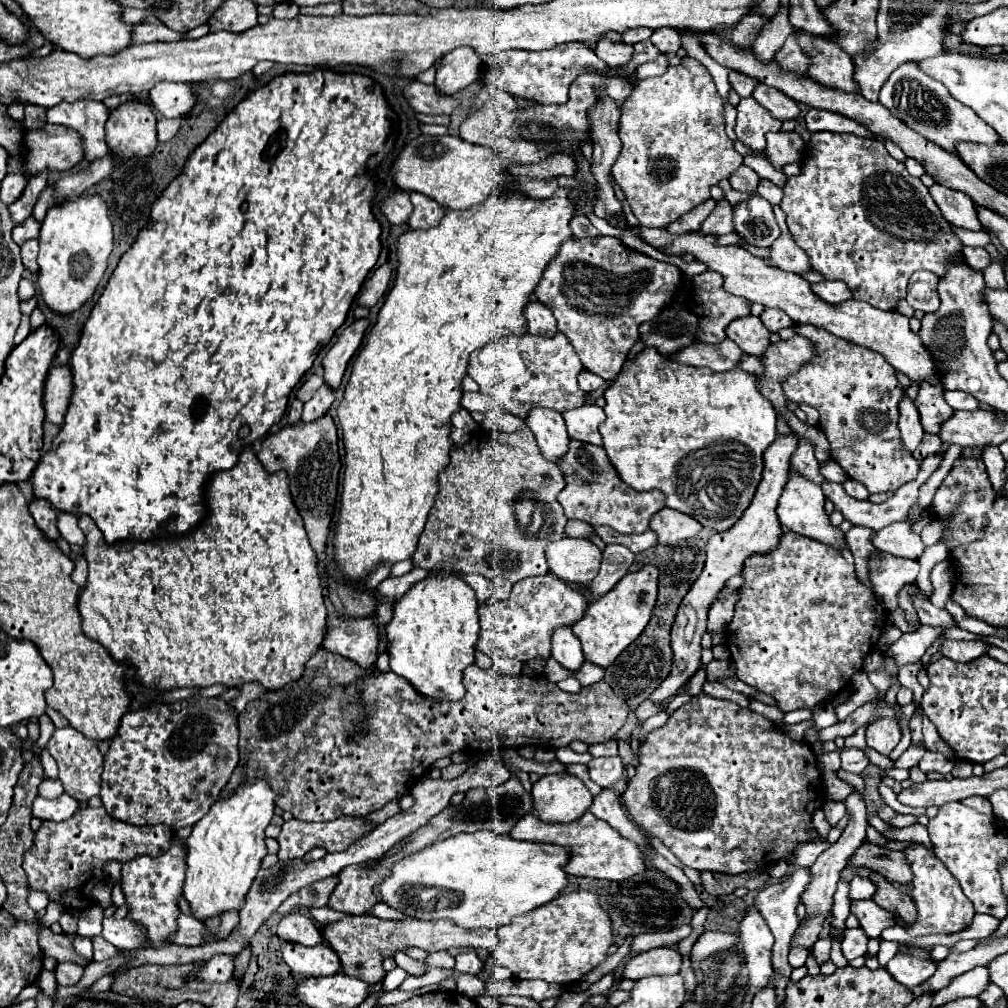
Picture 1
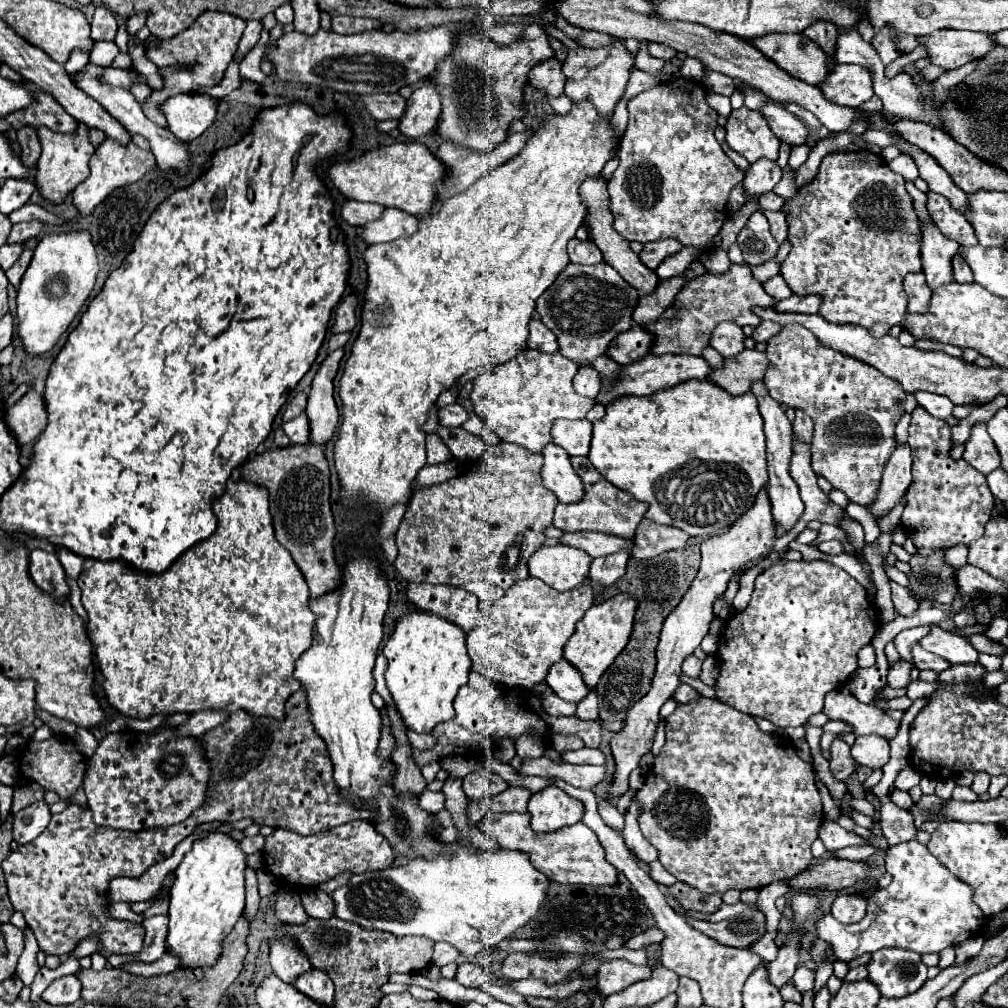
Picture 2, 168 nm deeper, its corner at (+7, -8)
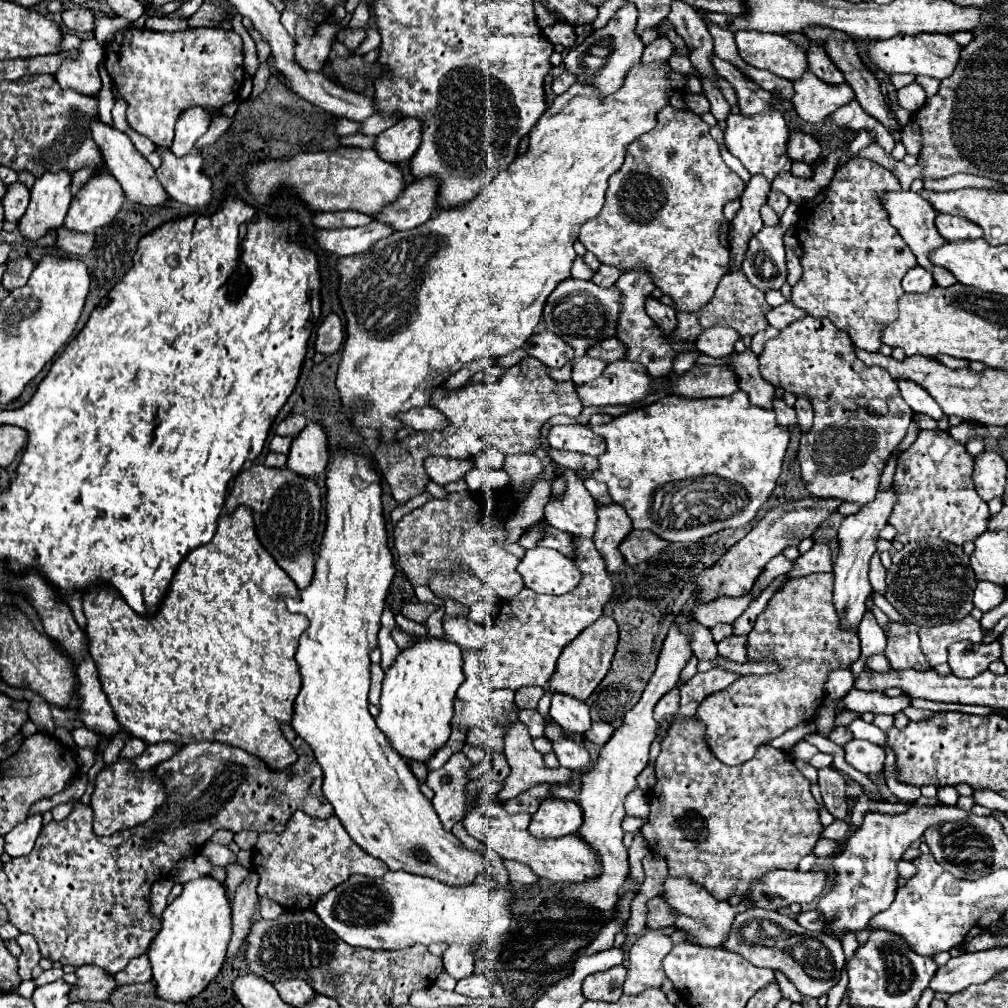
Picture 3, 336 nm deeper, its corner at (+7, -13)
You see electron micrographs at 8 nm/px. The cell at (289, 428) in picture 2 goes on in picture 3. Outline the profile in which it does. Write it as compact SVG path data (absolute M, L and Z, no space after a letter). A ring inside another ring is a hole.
M274 435L272 441L270 441L270 451L276 451L276 453L284 453L284 455L288 455L290 445L292 445L292 437L280 437L280 435Z

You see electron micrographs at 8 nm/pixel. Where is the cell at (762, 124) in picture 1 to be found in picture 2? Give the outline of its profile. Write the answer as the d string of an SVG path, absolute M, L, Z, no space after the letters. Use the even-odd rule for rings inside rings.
M744 106L732 110L726 122L726 142L750 164L758 158L778 160L780 140L772 134L762 112L752 112Z

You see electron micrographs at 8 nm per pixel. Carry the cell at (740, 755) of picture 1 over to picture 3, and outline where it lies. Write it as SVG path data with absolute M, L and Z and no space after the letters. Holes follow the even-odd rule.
M688 717L688 719L674 719L670 731L666 733L664 741L662 741L662 751L656 759L656 785L650 789L648 797L652 803L652 811L648 817L648 823L642 827L642 835L648 841L648 847L652 853L658 853L660 857L666 859L668 863L668 871L672 877L688 877L692 883L704 887L714 899L718 901L726 901L728 897L736 895L740 899L748 897L750 885L758 879L762 879L766 873L774 871L774 869L798 869L798 863L804 855L812 853L816 841L820 839L822 833L822 823L820 823L820 815L818 815L818 803L814 801L812 793L810 793L810 781L796 769L794 761L790 759L788 753L784 753L782 749L776 749L772 745L760 745L756 755L736 767L728 767L724 765L720 759L716 759L716 755L712 753L712 749L706 743L706 725L698 719L698 717Z

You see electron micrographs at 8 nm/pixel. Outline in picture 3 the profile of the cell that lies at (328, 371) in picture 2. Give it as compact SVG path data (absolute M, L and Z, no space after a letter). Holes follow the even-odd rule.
M310 421L294 439L288 453L288 463L292 471L308 477L318 477L328 465L328 433L326 425L320 421Z

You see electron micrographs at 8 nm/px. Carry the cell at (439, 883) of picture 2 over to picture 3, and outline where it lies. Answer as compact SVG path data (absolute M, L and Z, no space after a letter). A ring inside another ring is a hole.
M388 871L384 877L366 877L366 875L352 875L348 881L340 883L326 895L322 895L314 907L316 915L336 933L340 939L350 943L352 947L366 947L366 949L404 949L416 943L430 945L430 943L446 943L448 949L442 955L444 969L456 977L462 979L464 975L472 973L474 965L474 953L478 943L494 943L502 933L508 931L508 927L516 921L516 915L512 911L512 883L506 883L504 887L498 887L496 881L488 881L484 885L470 883L470 885L448 885L438 879L428 879L422 875L414 875L408 871Z

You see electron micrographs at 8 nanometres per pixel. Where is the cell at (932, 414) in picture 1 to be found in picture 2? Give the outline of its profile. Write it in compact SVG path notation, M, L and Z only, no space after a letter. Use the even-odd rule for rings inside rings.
M920 406L912 412L908 446L912 450L912 484L904 496L904 512L900 524L904 532L920 550L920 554L932 554L938 548L950 548L954 544L970 544L984 534L984 526L990 520L994 508L994 496L986 484L986 478L950 456L952 432L944 420L932 418Z

